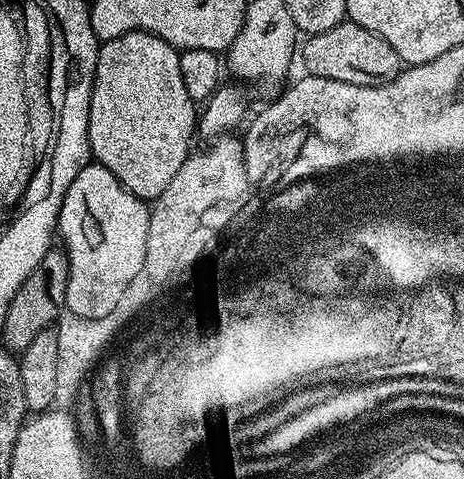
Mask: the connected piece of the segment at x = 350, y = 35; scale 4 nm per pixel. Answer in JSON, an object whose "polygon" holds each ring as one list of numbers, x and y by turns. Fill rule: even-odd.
{"polygon":[[347,20,340,22,326,32,318,32,311,35,307,41,308,43,305,46,303,43,302,46,302,54,304,50,304,70,314,77,342,80,342,84,377,86,383,82,389,82,390,79,395,78,402,70,402,63,398,52,394,52,394,48,390,48,390,44,386,44,386,40,382,40,382,36,378,36,374,32,370,32,366,28,362,28,358,24]]}

